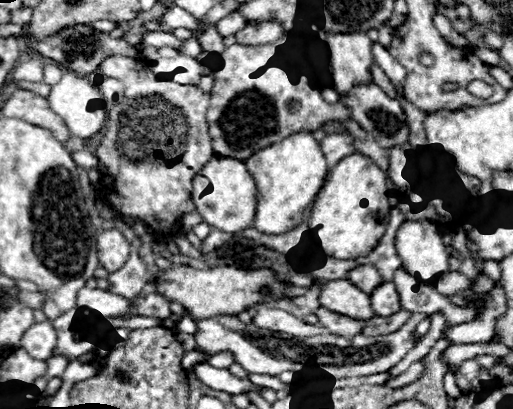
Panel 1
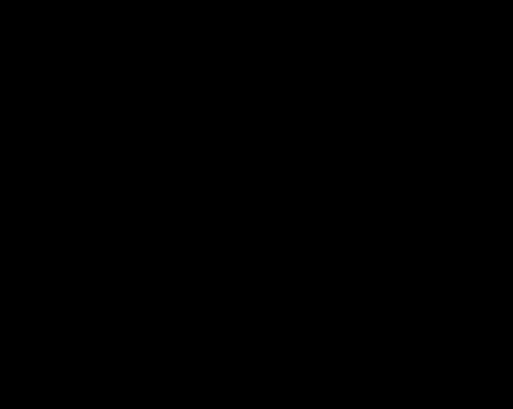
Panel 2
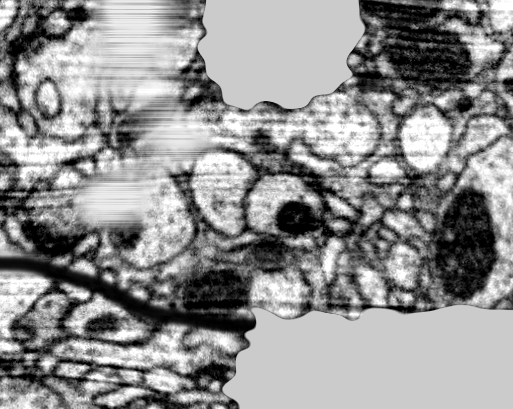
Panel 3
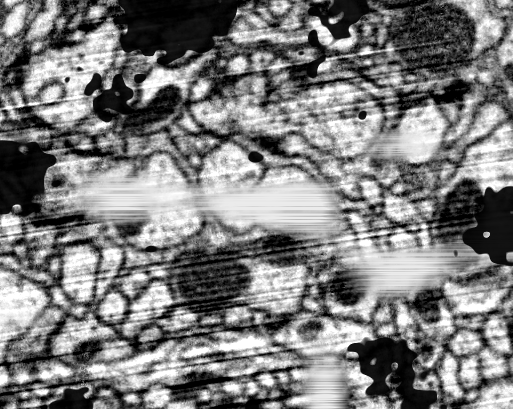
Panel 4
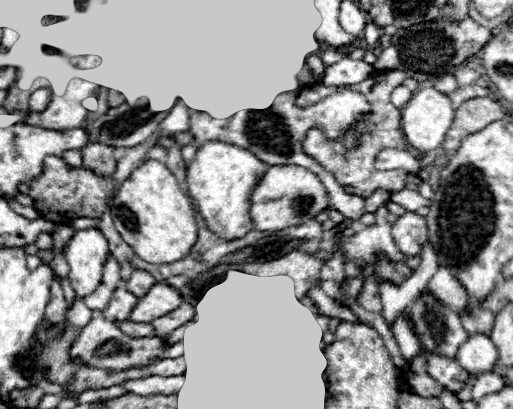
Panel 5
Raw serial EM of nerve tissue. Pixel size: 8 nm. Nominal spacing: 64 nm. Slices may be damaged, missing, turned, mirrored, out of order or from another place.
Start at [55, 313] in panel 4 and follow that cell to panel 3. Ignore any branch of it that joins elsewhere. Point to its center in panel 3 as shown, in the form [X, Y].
[39, 328]

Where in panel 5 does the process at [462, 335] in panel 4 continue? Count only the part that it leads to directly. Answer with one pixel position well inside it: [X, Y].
[478, 355]

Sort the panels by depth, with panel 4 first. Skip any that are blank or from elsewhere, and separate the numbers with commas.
4, 3, 5, 1

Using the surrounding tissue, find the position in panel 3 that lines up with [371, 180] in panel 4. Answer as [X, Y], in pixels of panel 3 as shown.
[372, 191]

